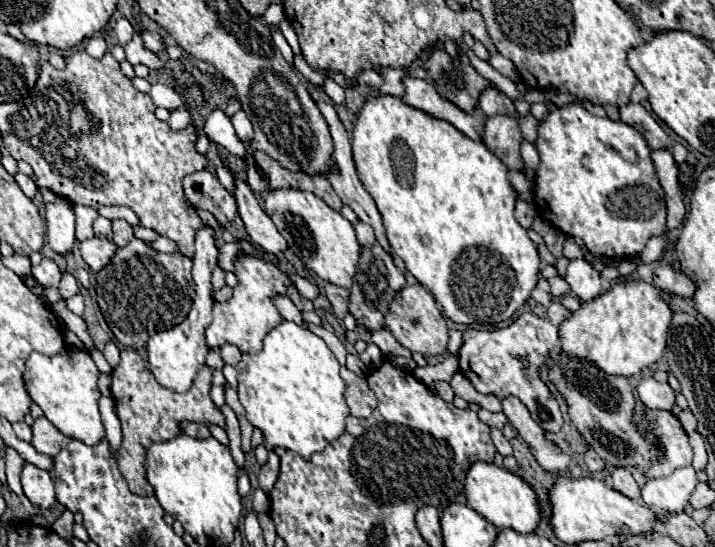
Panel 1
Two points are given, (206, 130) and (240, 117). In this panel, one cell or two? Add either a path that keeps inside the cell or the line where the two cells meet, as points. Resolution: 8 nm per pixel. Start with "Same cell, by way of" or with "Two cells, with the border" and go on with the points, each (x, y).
Two cells, with the border (231, 117), (232, 124), (234, 125), (234, 130), (236, 131), (238, 138), (240, 138), (242, 142), (251, 141)

